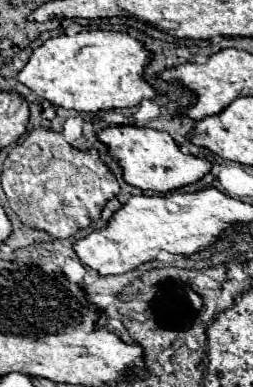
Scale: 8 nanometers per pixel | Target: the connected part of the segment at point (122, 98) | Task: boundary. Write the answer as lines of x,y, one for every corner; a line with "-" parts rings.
86,31
78,35
58,35
34,49
18,81
34,89
52,105
96,113
136,107
144,99
154,99
158,91
144,79
144,69
152,53
126,31

